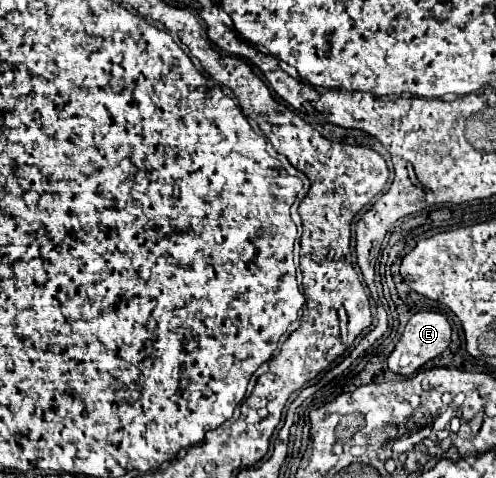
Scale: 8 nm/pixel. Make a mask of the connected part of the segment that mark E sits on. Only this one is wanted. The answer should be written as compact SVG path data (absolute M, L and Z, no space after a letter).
M419 311L409 319L409 323L403 331L403 337L399 339L399 343L387 357L387 367L393 373L411 375L421 365L425 365L427 361L441 355L449 347L449 343L451 343L451 325L449 325L447 317L441 313L435 313L435 311Z

